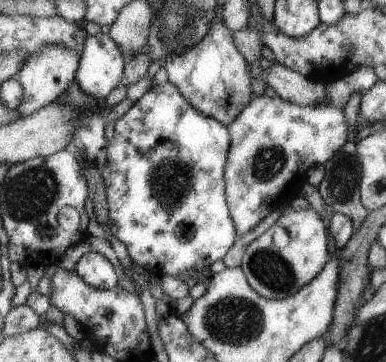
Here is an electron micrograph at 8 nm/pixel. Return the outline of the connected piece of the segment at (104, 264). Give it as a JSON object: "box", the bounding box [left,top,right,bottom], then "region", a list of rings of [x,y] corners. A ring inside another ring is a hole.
{"box":[75,254,118,290],"region":[[[85,254],[77,263],[75,270],[92,287],[109,290],[118,285],[118,275],[112,263],[101,254]]]}

